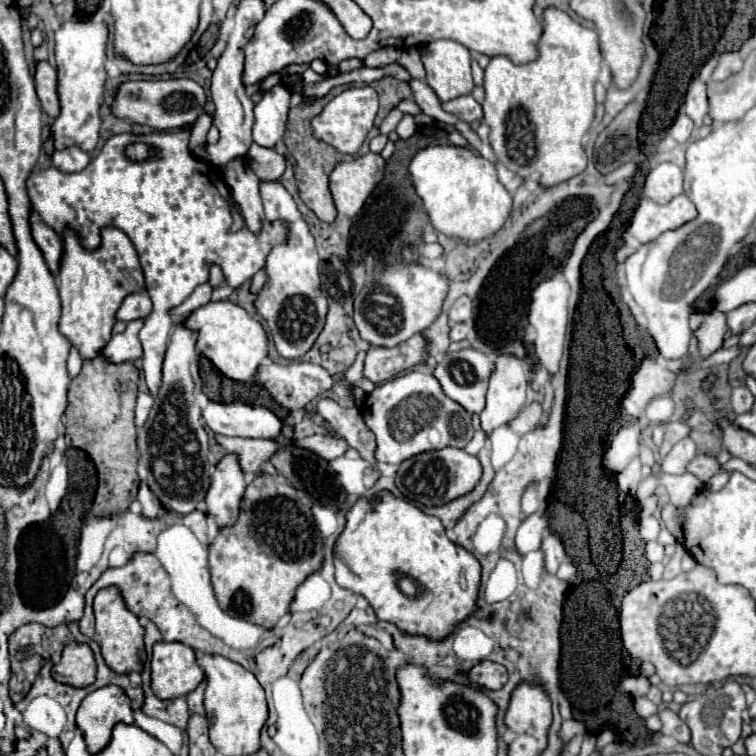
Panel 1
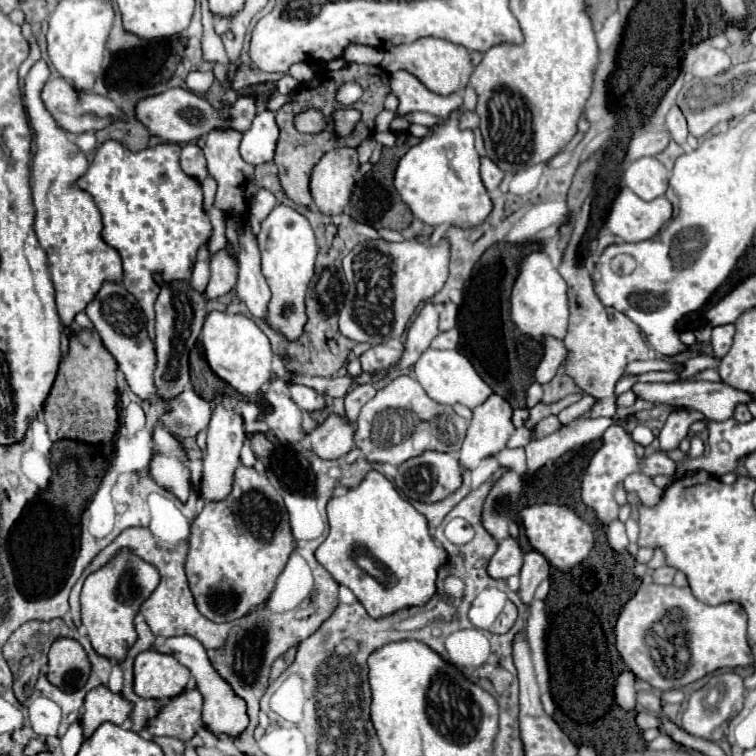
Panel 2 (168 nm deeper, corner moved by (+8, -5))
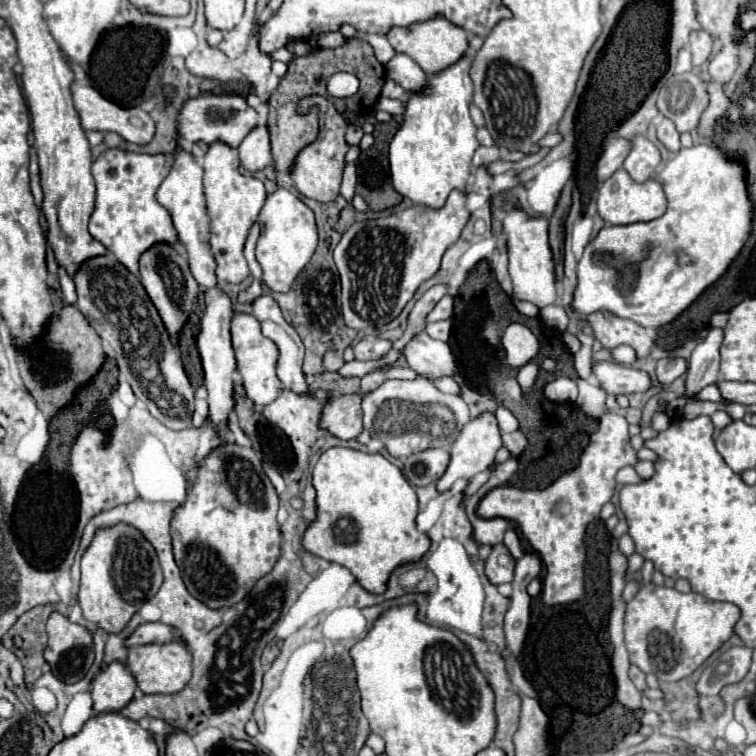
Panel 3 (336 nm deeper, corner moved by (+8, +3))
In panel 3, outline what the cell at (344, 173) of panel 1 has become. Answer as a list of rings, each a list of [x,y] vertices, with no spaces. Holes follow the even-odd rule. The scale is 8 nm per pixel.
[[[316,96],[316,98],[312,98],[312,102],[316,102],[316,106],[320,108],[318,138],[298,152],[294,164],[290,166],[290,178],[294,182],[294,188],[300,194],[304,194],[306,198],[320,200],[320,202],[332,202],[340,192],[340,180],[342,180],[342,170],[344,170],[344,154],[348,152],[348,144],[344,140],[348,124],[342,120],[342,116],[332,106],[332,102],[328,102],[324,96]]]

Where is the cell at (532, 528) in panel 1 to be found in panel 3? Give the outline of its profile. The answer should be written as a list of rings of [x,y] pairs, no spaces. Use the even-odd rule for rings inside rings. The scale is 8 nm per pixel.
[[[496,544],[486,560],[486,576],[492,584],[504,584],[512,582],[514,576],[514,558],[506,550],[504,544]]]

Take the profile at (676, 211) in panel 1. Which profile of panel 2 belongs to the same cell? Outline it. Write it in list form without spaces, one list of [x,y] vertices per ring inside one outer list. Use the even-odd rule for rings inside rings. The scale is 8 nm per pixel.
[[[622,188],[606,218],[606,228],[622,242],[642,242],[652,238],[670,218],[672,204],[666,196],[644,202],[632,190]]]

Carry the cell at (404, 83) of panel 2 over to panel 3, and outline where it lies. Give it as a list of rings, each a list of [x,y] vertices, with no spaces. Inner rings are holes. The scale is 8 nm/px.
[[[396,54],[386,64],[386,76],[396,80],[404,90],[420,90],[426,78],[424,70],[408,54]]]

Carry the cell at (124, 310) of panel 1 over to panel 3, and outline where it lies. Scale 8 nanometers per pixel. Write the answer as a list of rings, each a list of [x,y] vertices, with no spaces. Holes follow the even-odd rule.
[[[112,254],[88,258],[74,272],[72,280],[78,294],[76,306],[98,332],[102,344],[116,354],[118,376],[132,386],[136,398],[144,402],[150,414],[164,426],[172,430],[188,428],[194,412],[194,388],[182,368],[180,352],[172,346],[170,334],[142,282]]]

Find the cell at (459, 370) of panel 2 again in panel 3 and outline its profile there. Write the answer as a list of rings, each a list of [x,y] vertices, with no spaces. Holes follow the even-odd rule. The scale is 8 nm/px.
[[[418,332],[404,346],[402,354],[406,356],[410,368],[430,380],[438,376],[452,376],[458,370],[450,346],[446,342],[430,338],[426,332]]]

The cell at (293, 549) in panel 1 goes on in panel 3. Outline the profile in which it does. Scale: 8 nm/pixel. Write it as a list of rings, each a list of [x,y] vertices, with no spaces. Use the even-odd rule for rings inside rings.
[[[220,442],[204,460],[204,466],[196,468],[194,480],[188,480],[186,502],[174,510],[170,536],[176,564],[182,572],[182,580],[188,592],[210,608],[234,606],[240,602],[248,590],[272,570],[280,558],[282,534],[276,522],[278,494],[262,470],[262,456],[256,450],[240,446],[236,442]]]

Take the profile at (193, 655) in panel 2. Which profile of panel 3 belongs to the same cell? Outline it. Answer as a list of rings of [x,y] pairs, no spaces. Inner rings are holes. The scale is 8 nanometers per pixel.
[[[154,622],[154,624],[142,624],[138,626],[128,638],[126,638],[126,646],[138,646],[138,644],[164,644],[164,642],[170,642],[174,640],[174,630],[168,626],[168,624],[162,624],[162,622]]]

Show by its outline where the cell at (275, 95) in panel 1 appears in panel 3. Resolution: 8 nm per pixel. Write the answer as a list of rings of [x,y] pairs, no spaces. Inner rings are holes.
[[[258,126],[254,128],[244,142],[238,148],[240,154],[240,164],[248,170],[248,172],[256,172],[256,170],[264,170],[266,166],[272,164],[272,154],[270,154],[270,138],[268,138],[268,128],[266,126]]]

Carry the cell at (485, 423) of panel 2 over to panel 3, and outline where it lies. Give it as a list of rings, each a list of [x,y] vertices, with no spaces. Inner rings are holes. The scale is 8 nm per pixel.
[[[484,412],[484,414],[478,416],[476,420],[470,420],[470,422],[462,428],[460,436],[456,438],[456,442],[454,442],[452,448],[450,448],[450,464],[448,464],[446,472],[442,474],[442,478],[436,482],[436,490],[442,494],[442,492],[450,490],[456,480],[460,480],[460,478],[470,480],[470,478],[476,476],[478,472],[486,470],[486,468],[492,464],[492,460],[494,460],[494,456],[496,456],[496,452],[498,452],[500,448],[502,448],[500,430],[498,430],[498,426],[496,426],[496,418],[492,418],[490,412]]]

